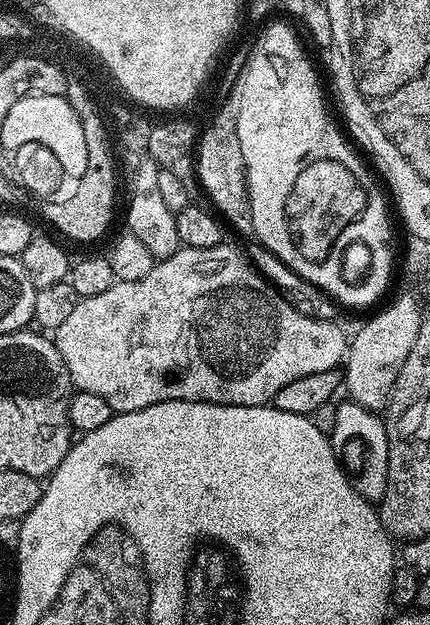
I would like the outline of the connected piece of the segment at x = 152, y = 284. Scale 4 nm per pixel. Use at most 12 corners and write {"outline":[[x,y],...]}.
{"outline":[[229,244],[181,245],[54,331],[118,414],[267,406],[343,363]]}

